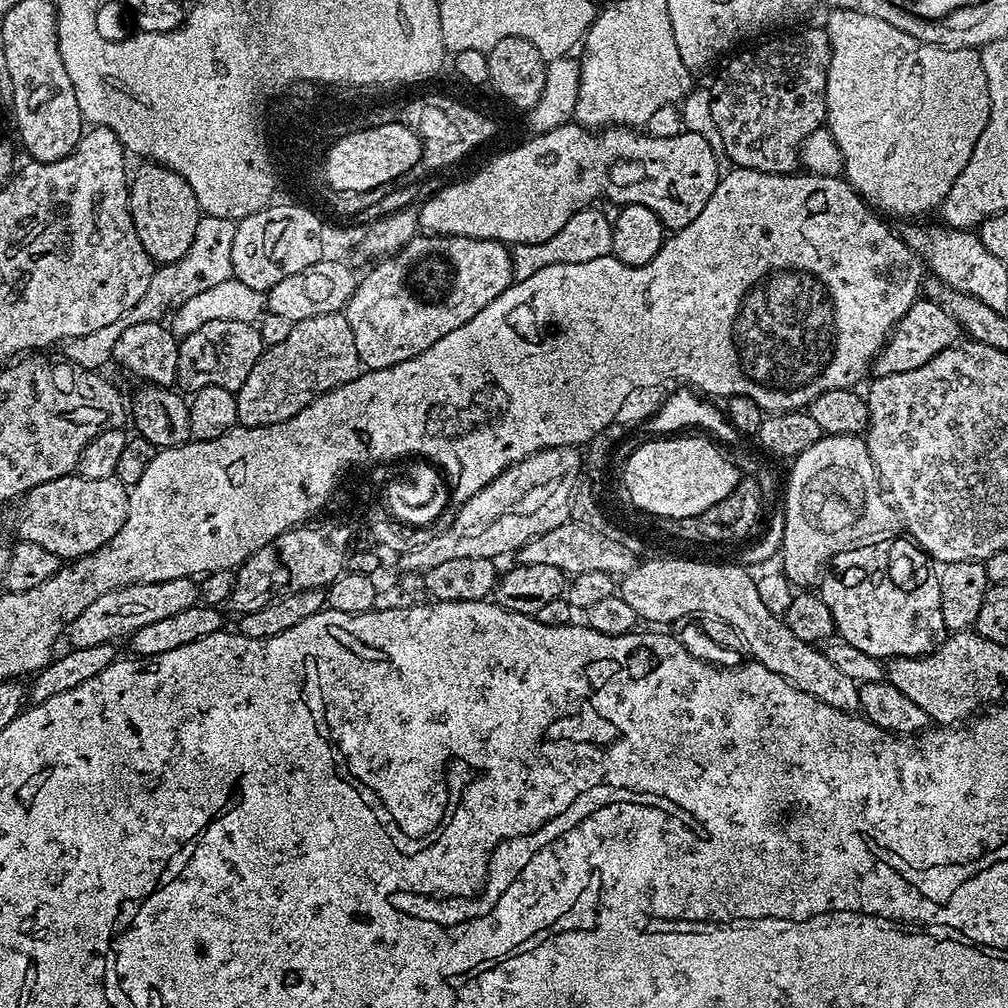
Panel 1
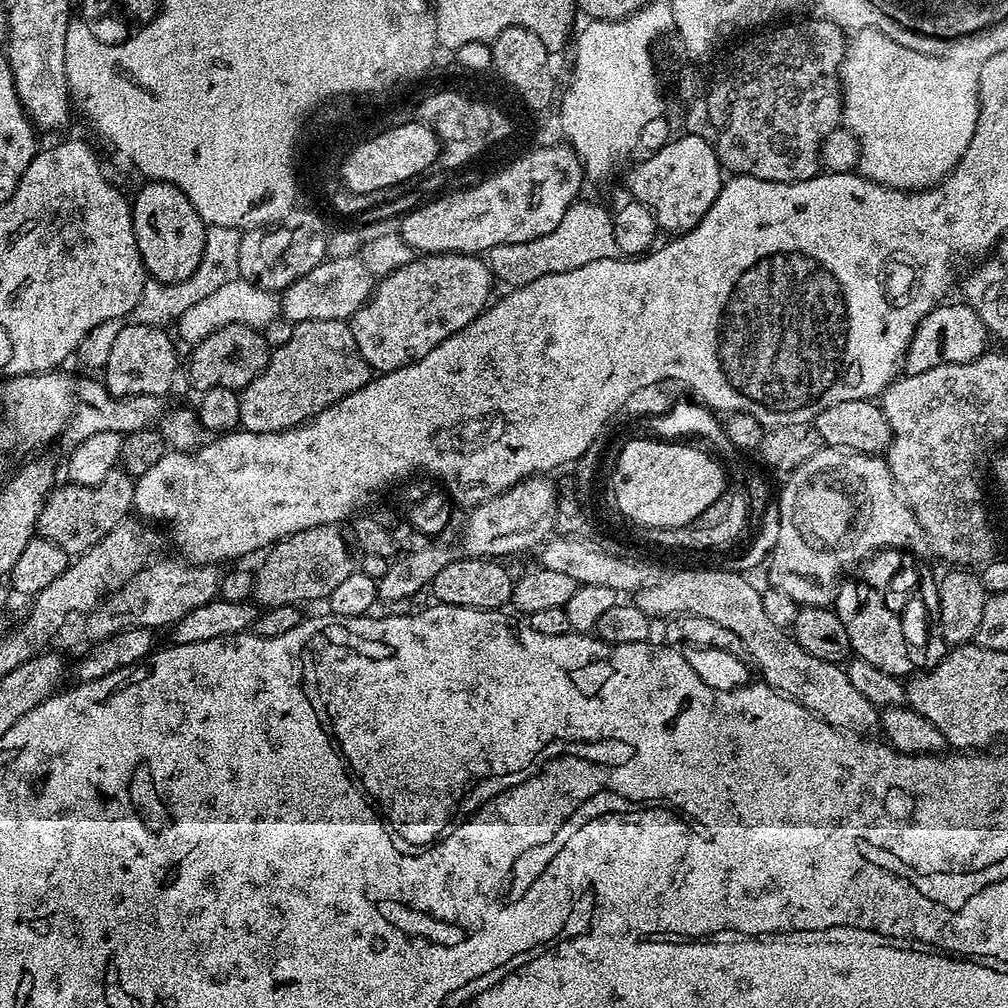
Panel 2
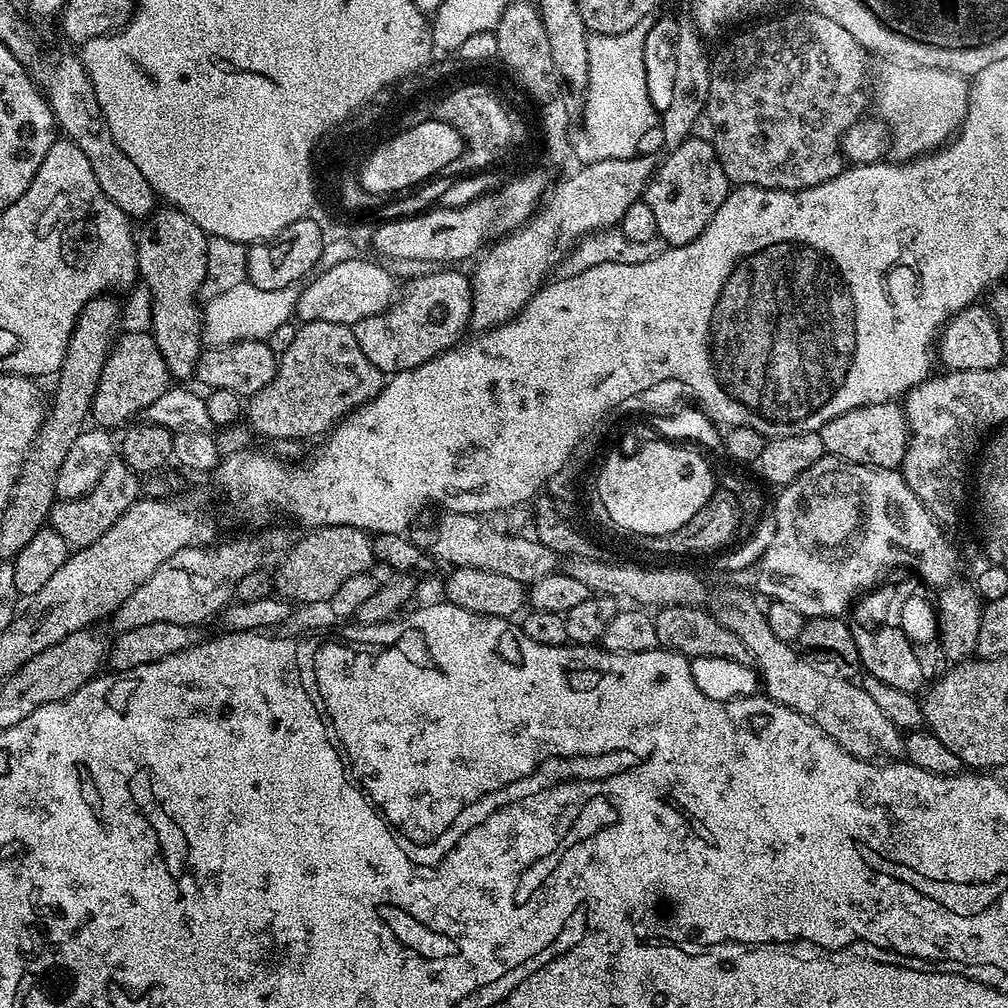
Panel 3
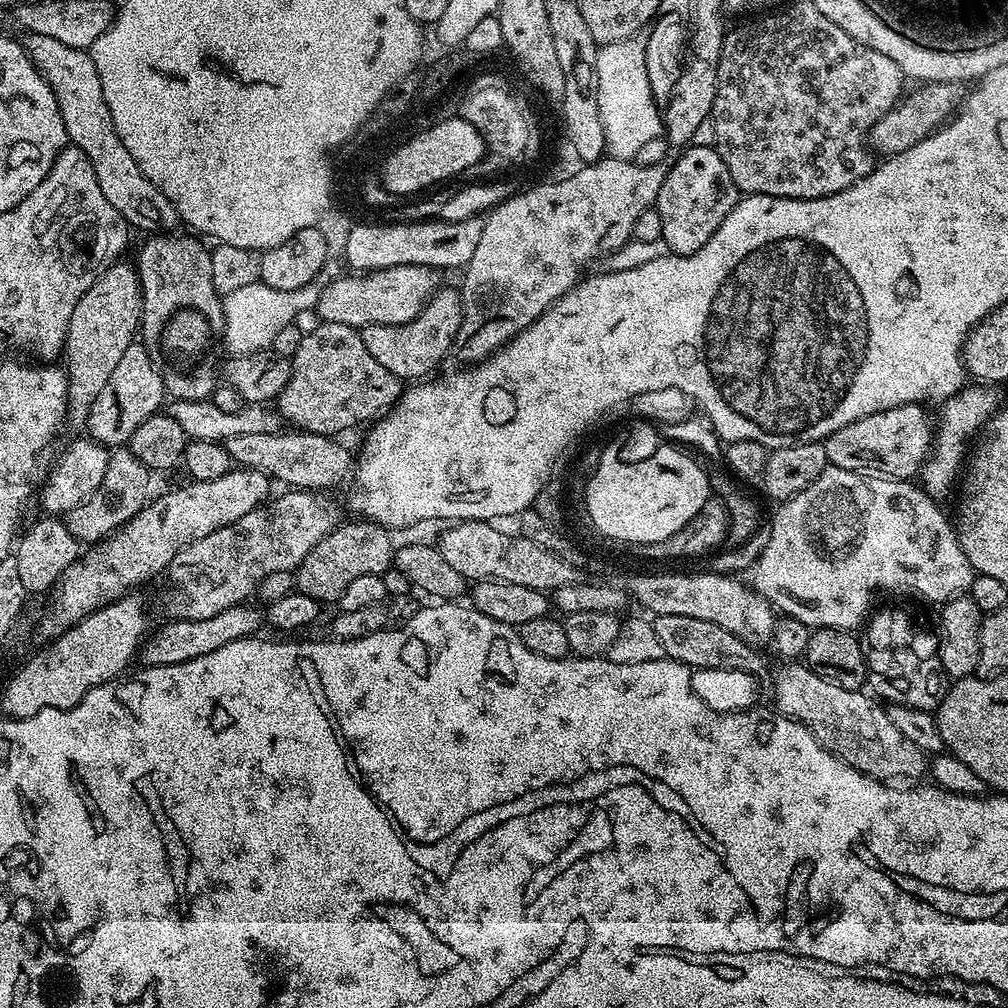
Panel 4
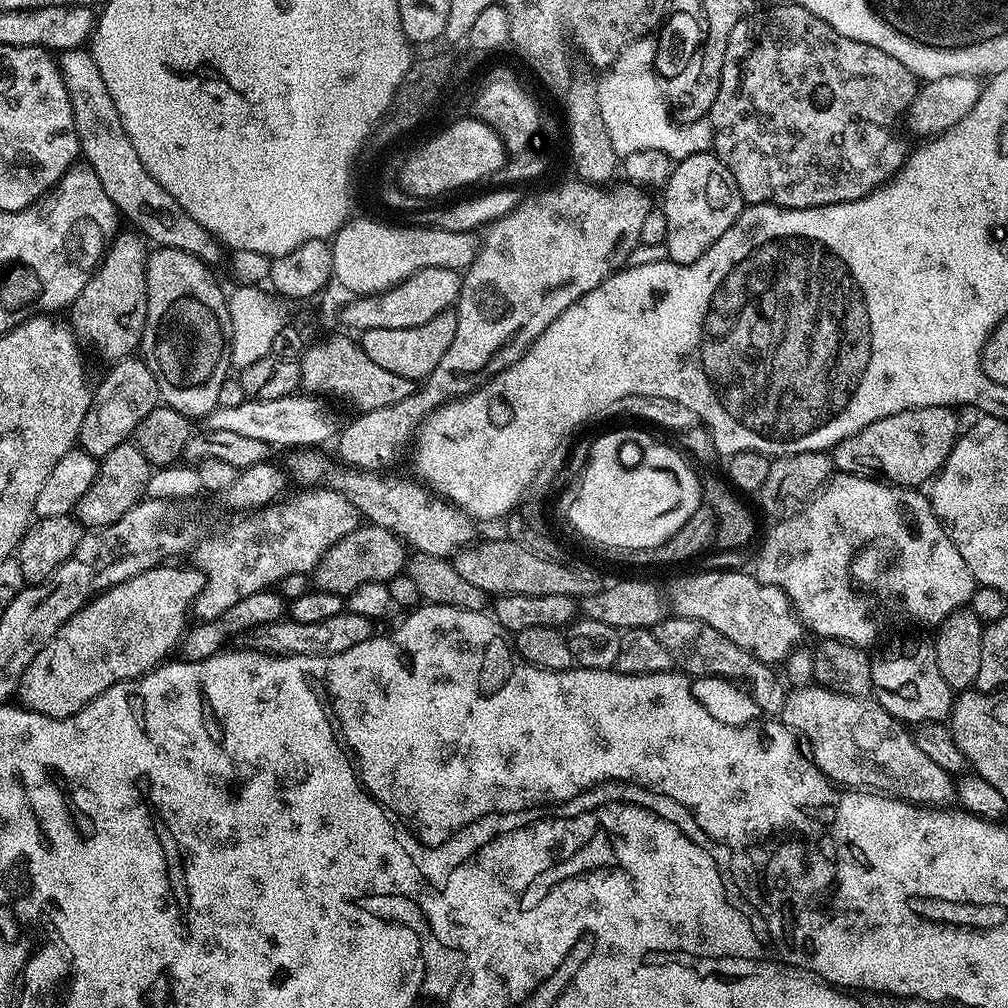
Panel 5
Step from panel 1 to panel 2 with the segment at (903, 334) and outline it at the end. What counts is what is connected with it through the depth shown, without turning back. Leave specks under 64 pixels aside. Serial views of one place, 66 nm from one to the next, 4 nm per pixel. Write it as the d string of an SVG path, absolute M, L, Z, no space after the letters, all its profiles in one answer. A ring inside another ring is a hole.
M965 302L948 303L937 304L934 310L930 310L930 314L926 314L926 318L922 318L922 322L914 330L912 342L908 346L902 365L907 375L922 374L934 366L943 364L961 364L976 360L984 355L989 347L989 330L971 306Z

